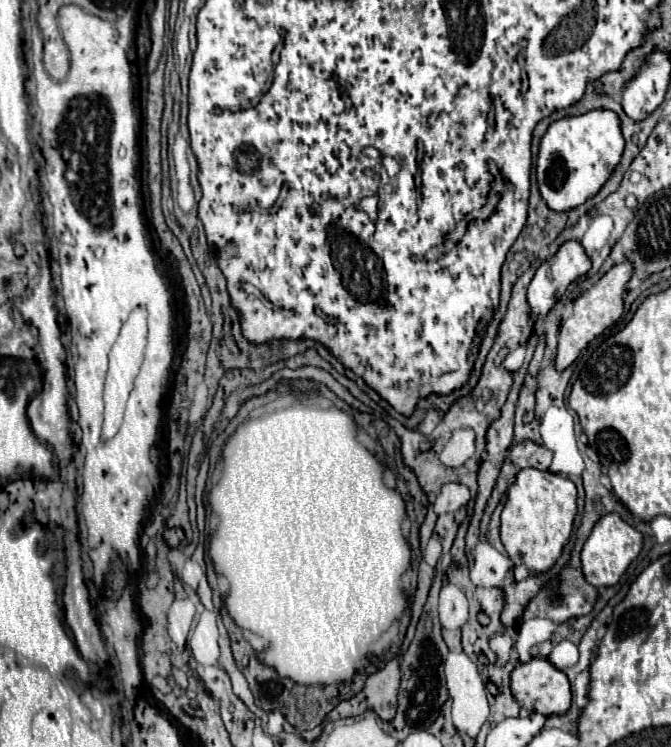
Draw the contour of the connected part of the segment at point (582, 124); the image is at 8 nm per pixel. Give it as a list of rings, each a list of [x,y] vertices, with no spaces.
[[[593,109],[583,115],[571,115],[553,121],[547,127],[545,135],[541,137],[541,147],[537,157],[537,183],[541,197],[545,199],[545,203],[549,203],[549,207],[553,207],[553,211],[569,211],[569,207],[577,207],[585,203],[611,177],[613,169],[617,167],[623,155],[623,147],[625,147],[625,139],[621,133],[621,121],[619,115],[611,109]]]

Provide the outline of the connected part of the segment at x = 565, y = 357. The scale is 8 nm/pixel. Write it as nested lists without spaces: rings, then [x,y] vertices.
[[[629,263],[615,265],[591,289],[587,289],[585,293],[581,293],[575,299],[573,315],[569,319],[565,319],[559,327],[559,337],[557,337],[559,345],[557,345],[557,357],[555,357],[557,371],[567,369],[579,357],[579,353],[585,349],[585,345],[589,345],[595,337],[599,337],[609,325],[613,325],[621,317],[621,313],[623,313],[621,299],[627,293],[627,281],[631,279],[631,271],[633,271],[633,267],[629,267]]]

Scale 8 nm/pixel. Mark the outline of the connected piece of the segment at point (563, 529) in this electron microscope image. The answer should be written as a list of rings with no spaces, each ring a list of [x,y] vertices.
[[[533,467],[521,469],[507,489],[507,501],[501,513],[501,543],[515,565],[525,565],[531,575],[549,569],[567,543],[577,513],[575,485],[557,473]]]

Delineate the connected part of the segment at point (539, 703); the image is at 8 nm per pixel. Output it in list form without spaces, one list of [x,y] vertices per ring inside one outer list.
[[[535,657],[527,663],[519,663],[511,671],[511,693],[529,711],[537,711],[545,717],[549,715],[561,715],[569,709],[571,705],[571,689],[569,689],[569,679],[563,671],[553,667],[547,659]]]

